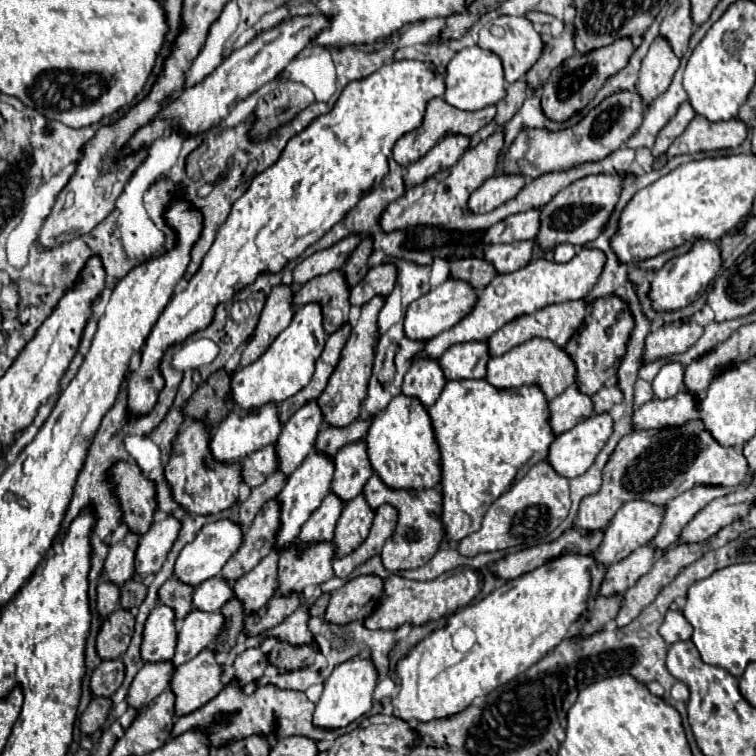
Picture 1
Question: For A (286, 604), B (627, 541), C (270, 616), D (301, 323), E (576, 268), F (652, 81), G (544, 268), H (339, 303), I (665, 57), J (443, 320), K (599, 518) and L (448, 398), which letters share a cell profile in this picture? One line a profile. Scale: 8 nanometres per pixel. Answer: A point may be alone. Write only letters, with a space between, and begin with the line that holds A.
A C
B
D
E G
F I
H
J
K
L

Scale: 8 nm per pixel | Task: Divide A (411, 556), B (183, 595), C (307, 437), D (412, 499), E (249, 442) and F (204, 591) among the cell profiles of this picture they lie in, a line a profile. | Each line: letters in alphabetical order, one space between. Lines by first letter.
A D
B
C
E
F

